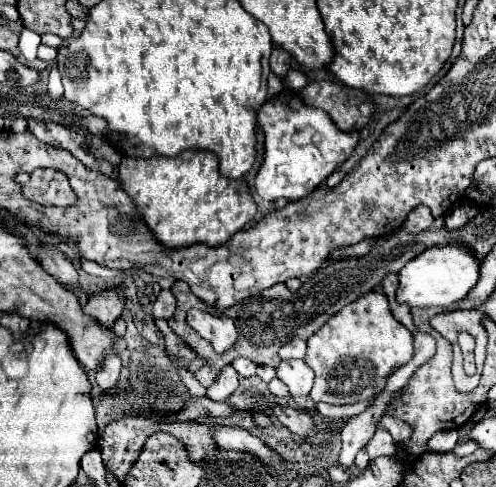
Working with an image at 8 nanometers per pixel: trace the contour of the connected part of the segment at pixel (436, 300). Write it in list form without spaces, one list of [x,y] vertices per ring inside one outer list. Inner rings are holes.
[[[431,247],[399,271],[397,303],[409,307],[445,307],[461,301],[479,279],[479,261],[465,247]]]

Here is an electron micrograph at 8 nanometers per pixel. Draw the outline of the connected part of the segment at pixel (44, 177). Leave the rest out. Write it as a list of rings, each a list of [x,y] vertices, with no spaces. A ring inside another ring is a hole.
[[[35,169],[31,179],[23,185],[23,195],[39,205],[67,207],[77,201],[73,189],[69,187],[67,175],[57,169]]]

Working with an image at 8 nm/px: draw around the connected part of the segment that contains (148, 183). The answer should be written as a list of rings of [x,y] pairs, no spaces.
[[[183,151],[181,157],[123,159],[117,179],[123,191],[135,201],[153,237],[167,249],[197,243],[219,247],[249,225],[257,213],[247,183],[225,179],[219,173],[217,157],[209,151]]]

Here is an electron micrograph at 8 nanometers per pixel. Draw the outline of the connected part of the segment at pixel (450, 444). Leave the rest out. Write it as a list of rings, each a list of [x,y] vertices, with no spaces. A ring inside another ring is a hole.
[[[451,429],[451,431],[439,431],[439,433],[435,433],[431,439],[429,439],[429,443],[427,443],[427,447],[429,447],[429,451],[435,451],[435,453],[445,453],[445,451],[453,451],[453,447],[455,447],[455,443],[457,443],[457,431],[455,429]]]

